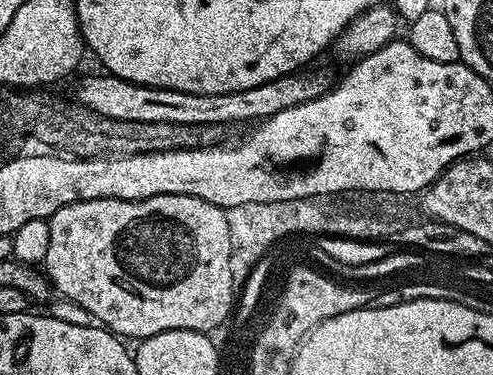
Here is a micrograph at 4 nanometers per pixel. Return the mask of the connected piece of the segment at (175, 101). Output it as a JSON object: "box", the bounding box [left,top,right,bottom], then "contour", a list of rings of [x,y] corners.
{"box":[71,68,335,126],"contour":[[[317,68],[314,72],[309,71],[298,70],[292,72],[290,76],[272,80],[263,86],[255,86],[251,90],[239,90],[231,94],[187,94],[183,90],[152,88],[151,86],[143,86],[135,82],[127,82],[123,78],[108,74],[100,74],[101,76],[78,75],[72,81],[74,84],[71,100],[72,103],[89,107],[96,114],[101,114],[103,118],[123,119],[125,122],[169,122],[181,123],[183,126],[207,126],[208,124],[233,126],[233,124],[239,123],[240,120],[253,120],[252,122],[257,122],[266,116],[274,116],[275,114],[279,114],[279,110],[287,110],[293,104],[302,104],[308,100],[319,98],[324,92],[329,91],[333,87],[335,76],[332,76],[327,69]]]}

